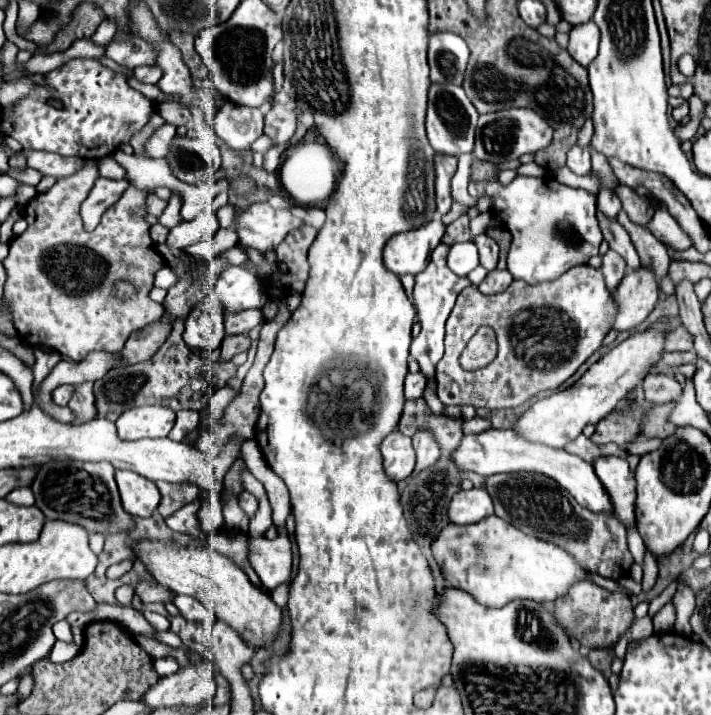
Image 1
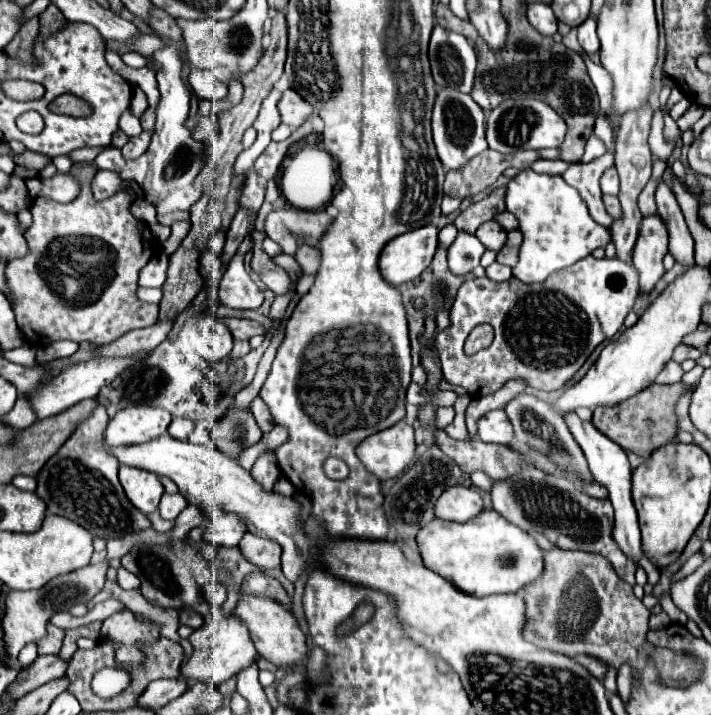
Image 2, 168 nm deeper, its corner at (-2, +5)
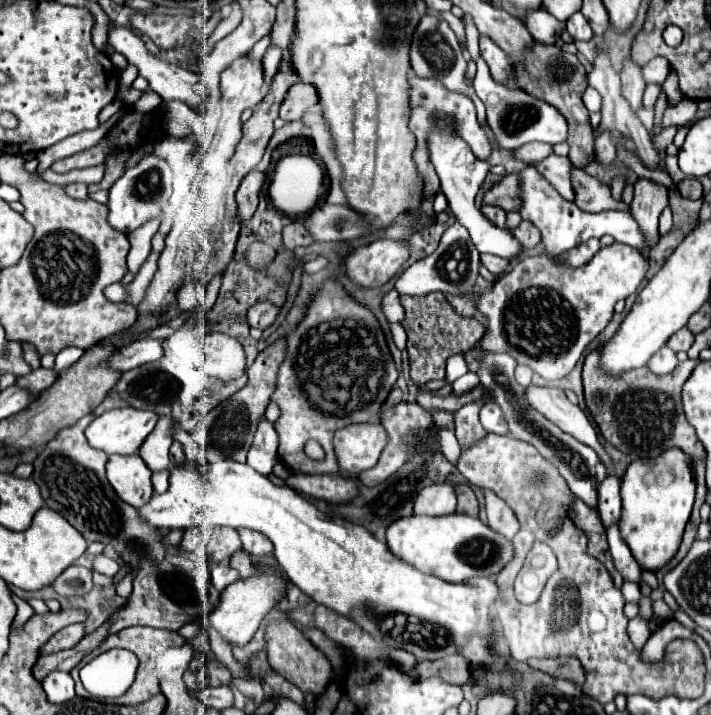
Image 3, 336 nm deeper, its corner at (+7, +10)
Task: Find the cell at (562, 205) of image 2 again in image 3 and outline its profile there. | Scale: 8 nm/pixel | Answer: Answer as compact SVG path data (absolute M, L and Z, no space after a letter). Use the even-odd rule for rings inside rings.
M527 166L519 172L519 200L521 200L519 214L523 220L529 220L539 228L543 254L547 256L561 256L563 252L587 242L589 238L601 238L605 234L633 248L643 246L643 234L639 234L637 222L631 218L629 212L621 212L621 210L607 210L599 214L583 212L577 204L561 198L555 192L555 188L547 182L547 178L543 178L543 174L539 174L533 166Z

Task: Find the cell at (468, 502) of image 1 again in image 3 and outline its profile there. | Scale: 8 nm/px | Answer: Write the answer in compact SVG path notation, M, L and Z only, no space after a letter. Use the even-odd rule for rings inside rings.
M431 484L419 492L415 498L415 514L427 516L445 516L455 514L457 494L451 484Z

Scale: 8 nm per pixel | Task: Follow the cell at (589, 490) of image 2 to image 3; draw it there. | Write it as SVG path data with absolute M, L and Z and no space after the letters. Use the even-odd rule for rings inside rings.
M607 476L597 488L597 496L599 496L599 506L597 508L599 508L599 516L601 516L605 526L607 526L607 522L613 522L621 514L619 484L621 484L619 478Z

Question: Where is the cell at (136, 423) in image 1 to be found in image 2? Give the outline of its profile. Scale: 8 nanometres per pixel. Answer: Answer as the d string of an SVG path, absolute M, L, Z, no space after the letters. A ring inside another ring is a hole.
M136 405L124 411L118 411L106 427L104 441L110 447L146 443L148 439L156 439L166 433L172 415L162 407L146 407Z

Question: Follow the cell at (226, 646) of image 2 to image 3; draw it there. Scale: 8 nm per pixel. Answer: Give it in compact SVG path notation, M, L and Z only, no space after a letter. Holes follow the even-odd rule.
M259 568L259 576L253 576L247 580L237 580L221 592L221 600L217 604L217 610L211 612L209 622L223 636L223 640L229 646L241 648L241 646L249 644L249 640L257 632L263 618L269 614L269 610L273 610L273 606L277 606L281 602L283 596L285 596L285 582L281 578L277 578L273 572Z

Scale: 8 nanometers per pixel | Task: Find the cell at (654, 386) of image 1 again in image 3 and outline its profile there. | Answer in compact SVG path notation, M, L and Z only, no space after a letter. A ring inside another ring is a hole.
M663 346L663 348L651 358L651 362L647 364L647 368L649 368L653 374L659 374L659 376L671 374L671 370L675 370L675 366L677 366L675 352L673 352L671 348L667 348L667 346Z

